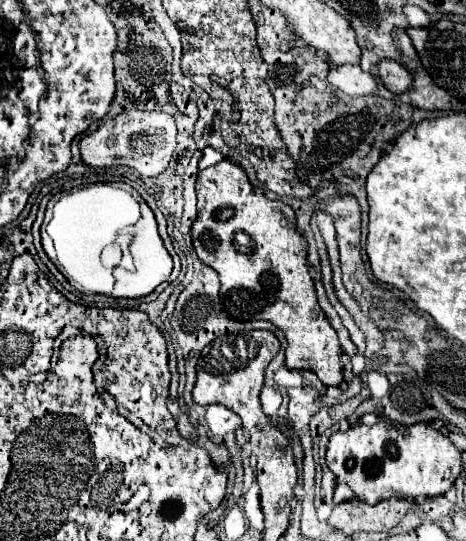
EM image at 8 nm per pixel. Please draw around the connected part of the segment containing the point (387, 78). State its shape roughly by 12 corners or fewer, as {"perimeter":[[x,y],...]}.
{"perimeter":[[381,60],[377,74],[383,86],[403,94],[411,74],[395,60]]}

